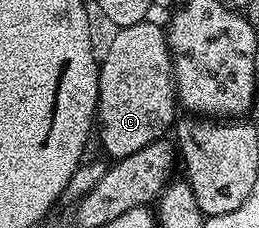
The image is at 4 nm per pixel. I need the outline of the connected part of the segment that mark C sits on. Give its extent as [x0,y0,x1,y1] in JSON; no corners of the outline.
[96,19,178,159]

